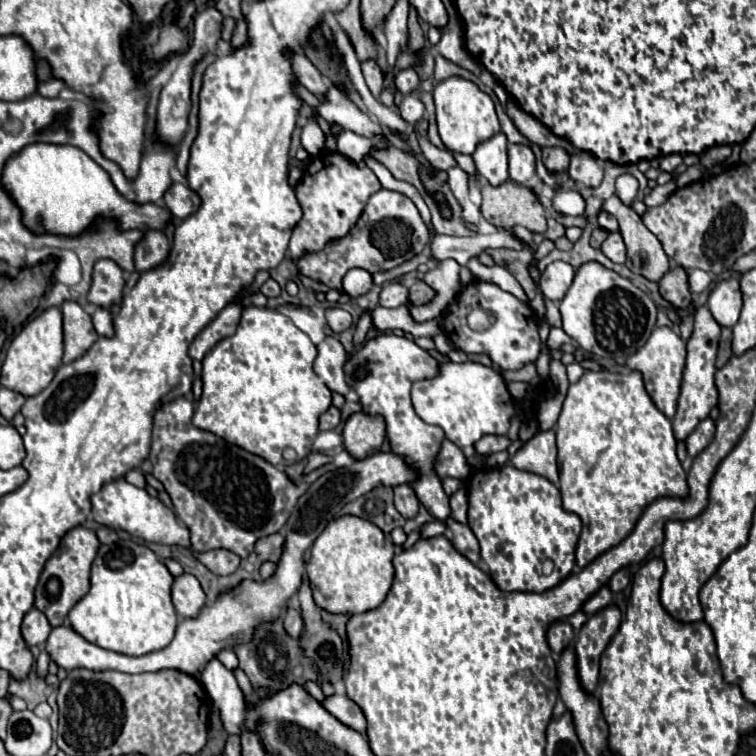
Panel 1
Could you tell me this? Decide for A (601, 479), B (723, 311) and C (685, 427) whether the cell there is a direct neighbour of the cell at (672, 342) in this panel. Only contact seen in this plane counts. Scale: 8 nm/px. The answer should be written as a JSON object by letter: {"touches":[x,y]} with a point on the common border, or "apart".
{"A":{"touches":[649,394]},"B":"apart","C":{"touches":[681,379]}}

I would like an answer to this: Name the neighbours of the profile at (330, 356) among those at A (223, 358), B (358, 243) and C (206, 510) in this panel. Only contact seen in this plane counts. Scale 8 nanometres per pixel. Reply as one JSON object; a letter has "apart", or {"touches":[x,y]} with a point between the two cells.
{"A":{"touches":[317,374]},"B":"apart","C":"apart"}

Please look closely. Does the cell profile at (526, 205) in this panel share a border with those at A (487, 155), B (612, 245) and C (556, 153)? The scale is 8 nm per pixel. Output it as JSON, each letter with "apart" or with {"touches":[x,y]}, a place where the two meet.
{"A":{"touches":[495,185]},"B":"apart","C":"apart"}

